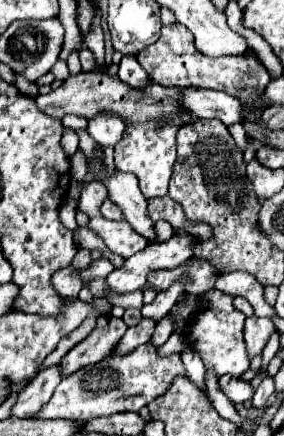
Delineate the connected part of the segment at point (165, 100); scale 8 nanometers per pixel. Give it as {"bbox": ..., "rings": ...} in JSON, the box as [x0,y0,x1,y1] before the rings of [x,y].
{"bbox":[36,72,182,124],"rings":[[[80,72],[78,76],[70,76],[58,90],[52,90],[46,96],[36,96],[36,106],[40,112],[62,120],[66,114],[76,114],[84,118],[92,118],[98,110],[114,110],[126,124],[130,122],[146,122],[146,118],[158,118],[158,114],[174,114],[174,110],[182,110],[174,98],[182,94],[180,88],[162,88],[158,84],[150,84],[146,94],[134,94],[128,86],[118,82],[118,76],[108,76],[106,72]]]}

